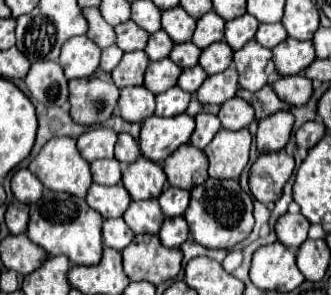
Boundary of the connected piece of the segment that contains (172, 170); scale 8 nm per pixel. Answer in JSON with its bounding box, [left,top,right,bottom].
[164,143,208,191]

